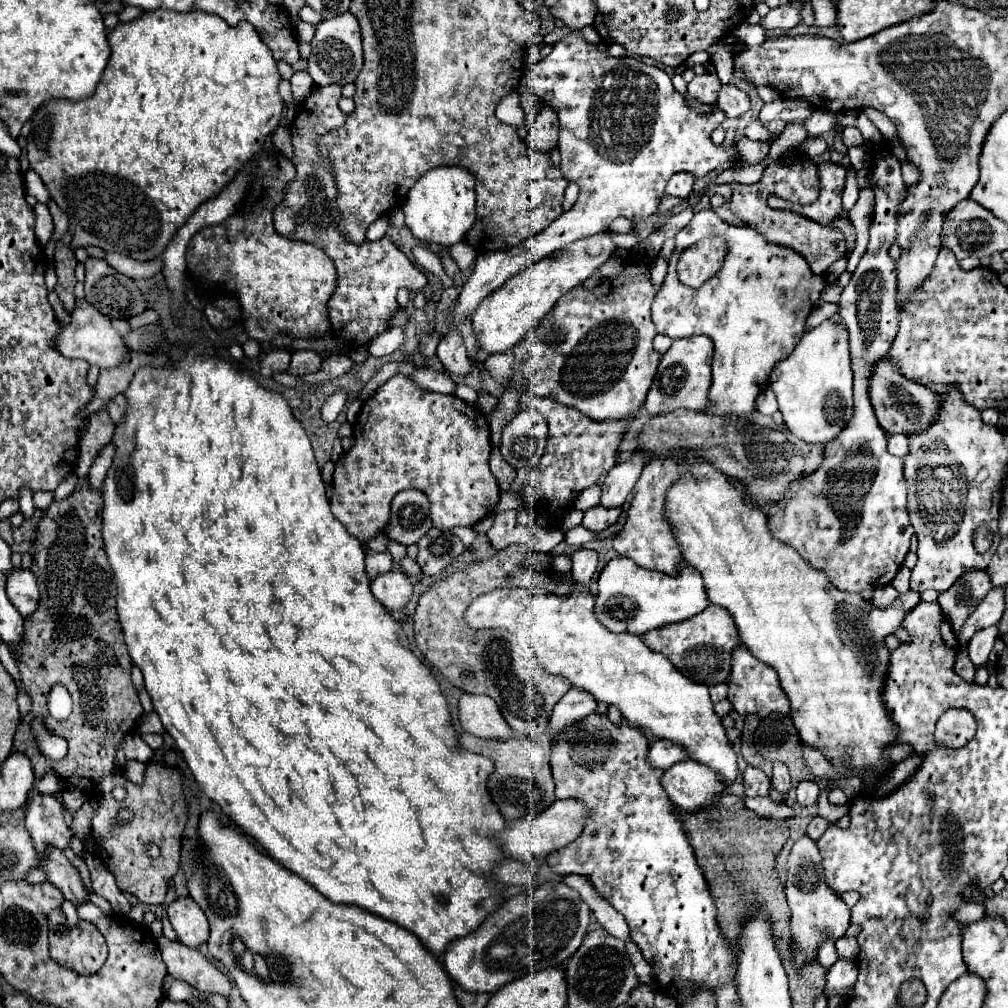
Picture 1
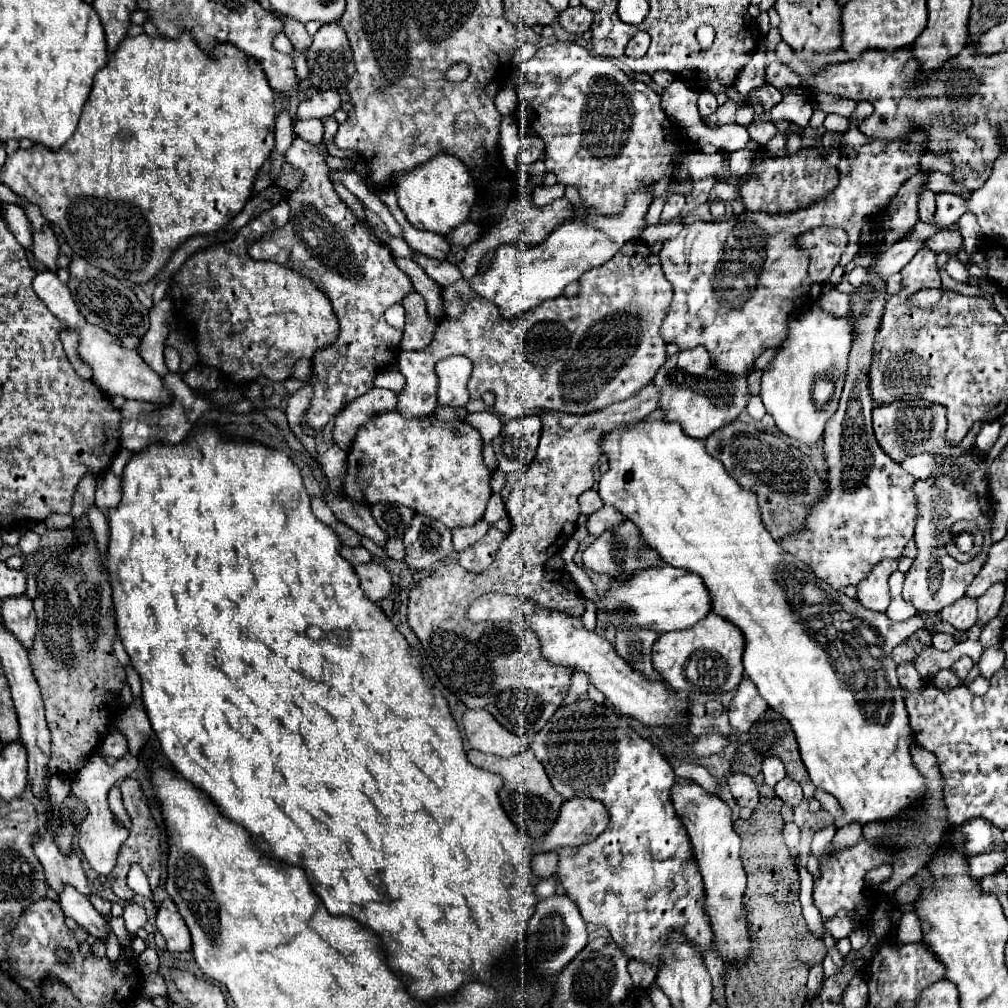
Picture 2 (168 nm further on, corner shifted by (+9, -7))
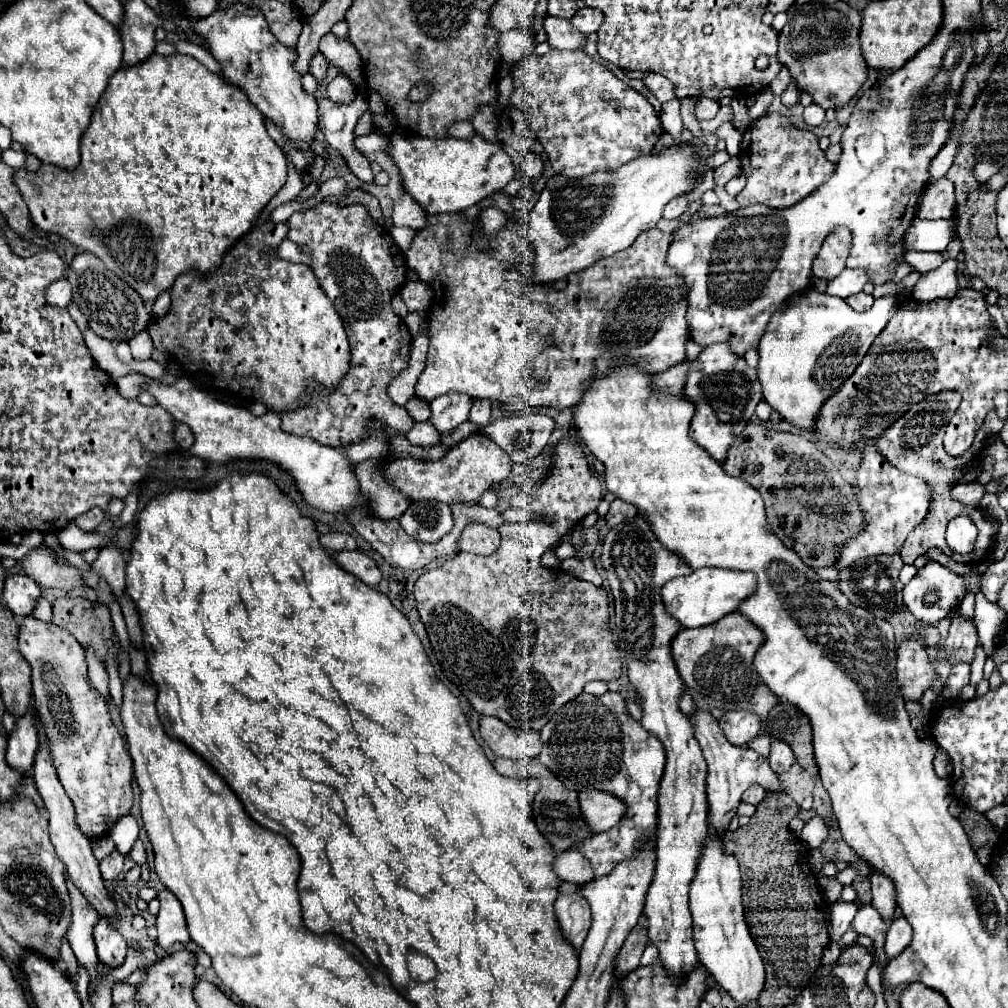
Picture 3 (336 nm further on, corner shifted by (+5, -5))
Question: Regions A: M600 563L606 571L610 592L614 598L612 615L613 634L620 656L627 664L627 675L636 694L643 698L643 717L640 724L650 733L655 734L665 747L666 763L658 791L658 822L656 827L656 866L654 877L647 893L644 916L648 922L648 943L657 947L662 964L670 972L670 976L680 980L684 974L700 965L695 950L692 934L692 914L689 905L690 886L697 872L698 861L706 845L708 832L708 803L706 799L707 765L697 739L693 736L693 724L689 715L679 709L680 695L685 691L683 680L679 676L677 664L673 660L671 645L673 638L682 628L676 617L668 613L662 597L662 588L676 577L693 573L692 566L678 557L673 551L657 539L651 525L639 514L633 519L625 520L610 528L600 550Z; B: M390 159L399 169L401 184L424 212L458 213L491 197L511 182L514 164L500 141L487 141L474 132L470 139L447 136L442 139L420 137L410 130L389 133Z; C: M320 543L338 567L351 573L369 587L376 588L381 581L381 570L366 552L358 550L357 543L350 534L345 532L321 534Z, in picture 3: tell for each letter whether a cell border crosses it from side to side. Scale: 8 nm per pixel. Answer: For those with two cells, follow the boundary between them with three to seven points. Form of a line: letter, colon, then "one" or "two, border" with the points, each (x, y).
A: one
B: one
C: two, border (357, 550), (342, 550), (328, 552)

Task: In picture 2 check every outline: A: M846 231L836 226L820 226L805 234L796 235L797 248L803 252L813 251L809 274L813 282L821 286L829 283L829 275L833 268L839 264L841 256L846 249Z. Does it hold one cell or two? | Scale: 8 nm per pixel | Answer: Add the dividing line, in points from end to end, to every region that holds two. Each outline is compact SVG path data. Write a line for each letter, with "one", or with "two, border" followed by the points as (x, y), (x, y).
A: one

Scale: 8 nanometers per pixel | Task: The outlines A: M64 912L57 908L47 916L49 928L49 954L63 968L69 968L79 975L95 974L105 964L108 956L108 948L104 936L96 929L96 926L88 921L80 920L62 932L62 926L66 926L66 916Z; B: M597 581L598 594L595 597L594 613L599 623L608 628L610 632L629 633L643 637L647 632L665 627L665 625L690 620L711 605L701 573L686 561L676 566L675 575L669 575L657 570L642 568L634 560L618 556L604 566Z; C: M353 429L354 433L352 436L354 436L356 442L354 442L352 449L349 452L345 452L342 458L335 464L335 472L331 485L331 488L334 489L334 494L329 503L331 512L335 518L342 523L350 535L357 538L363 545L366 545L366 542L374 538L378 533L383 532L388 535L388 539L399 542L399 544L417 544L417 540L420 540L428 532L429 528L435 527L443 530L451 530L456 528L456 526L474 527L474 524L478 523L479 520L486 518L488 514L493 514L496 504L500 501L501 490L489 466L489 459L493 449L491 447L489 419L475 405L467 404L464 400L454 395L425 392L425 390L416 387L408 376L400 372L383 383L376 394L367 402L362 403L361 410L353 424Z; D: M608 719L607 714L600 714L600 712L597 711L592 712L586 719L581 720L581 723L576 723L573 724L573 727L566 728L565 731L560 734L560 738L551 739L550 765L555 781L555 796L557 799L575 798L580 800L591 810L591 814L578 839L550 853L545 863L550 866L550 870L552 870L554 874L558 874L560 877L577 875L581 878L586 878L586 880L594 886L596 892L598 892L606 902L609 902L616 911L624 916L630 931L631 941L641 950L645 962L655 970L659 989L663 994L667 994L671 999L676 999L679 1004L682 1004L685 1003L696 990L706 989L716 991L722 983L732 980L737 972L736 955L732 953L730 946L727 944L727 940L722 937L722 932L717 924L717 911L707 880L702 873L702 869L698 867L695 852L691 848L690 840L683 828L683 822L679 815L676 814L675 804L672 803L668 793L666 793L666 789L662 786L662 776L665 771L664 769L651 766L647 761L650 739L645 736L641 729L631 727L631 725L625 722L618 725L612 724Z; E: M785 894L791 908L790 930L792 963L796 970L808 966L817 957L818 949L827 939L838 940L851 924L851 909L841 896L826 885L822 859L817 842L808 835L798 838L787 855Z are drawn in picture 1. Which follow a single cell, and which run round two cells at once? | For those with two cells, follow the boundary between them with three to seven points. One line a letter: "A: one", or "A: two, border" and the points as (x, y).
A: one
B: one
C: two, border (433, 526), (425, 495), (418, 489), (407, 488), (391, 500), (384, 531)
D: one
E: one

